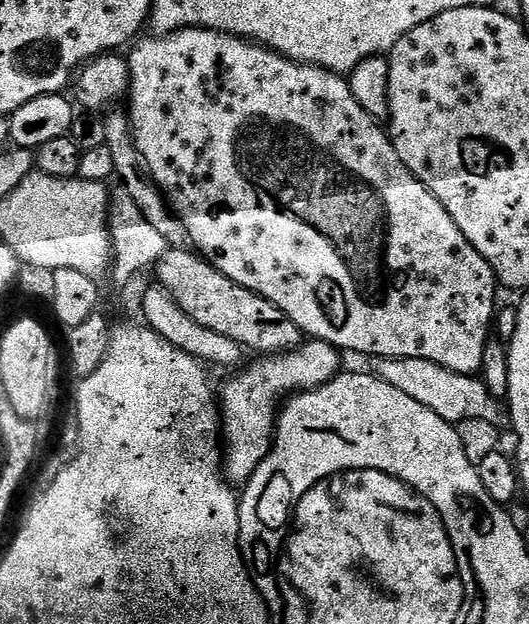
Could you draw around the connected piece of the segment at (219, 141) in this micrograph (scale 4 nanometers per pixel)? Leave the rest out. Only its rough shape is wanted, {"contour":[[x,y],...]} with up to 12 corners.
{"contour":[[137,40],[191,248],[353,355],[479,374],[490,263],[341,74]]}

